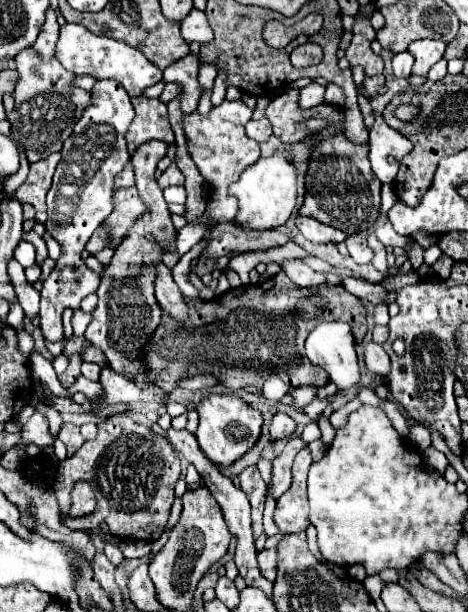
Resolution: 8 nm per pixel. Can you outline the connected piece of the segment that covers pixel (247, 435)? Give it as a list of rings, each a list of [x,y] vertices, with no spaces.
[[[209,395],[197,407],[199,427],[195,437],[203,453],[217,465],[231,465],[243,453],[247,453],[261,433],[261,413],[243,403],[237,395]]]

